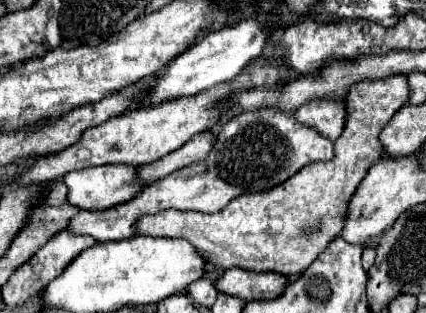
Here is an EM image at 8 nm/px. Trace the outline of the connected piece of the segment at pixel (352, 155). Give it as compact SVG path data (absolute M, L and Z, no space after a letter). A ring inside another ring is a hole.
M389 76L353 86L345 98L347 120L343 134L333 142L333 160L309 164L309 168L301 168L293 180L285 180L285 184L261 194L241 194L215 214L175 208L145 214L137 220L137 234L185 238L195 246L205 264L213 264L215 270L237 266L255 272L273 270L285 276L301 274L333 240L333 232L341 228L341 212L345 212L347 200L357 190L357 184L367 176L373 162L381 158L383 150L379 134L393 114L407 104L407 90L407 76ZM317 220L325 224L325 232L321 232L321 236L313 236L313 240L305 240L305 236L301 236L301 228L317 224Z

